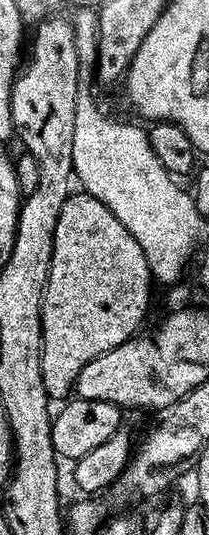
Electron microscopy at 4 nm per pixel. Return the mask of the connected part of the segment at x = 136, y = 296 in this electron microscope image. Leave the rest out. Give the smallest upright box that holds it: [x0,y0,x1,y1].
[42,192,152,400]

